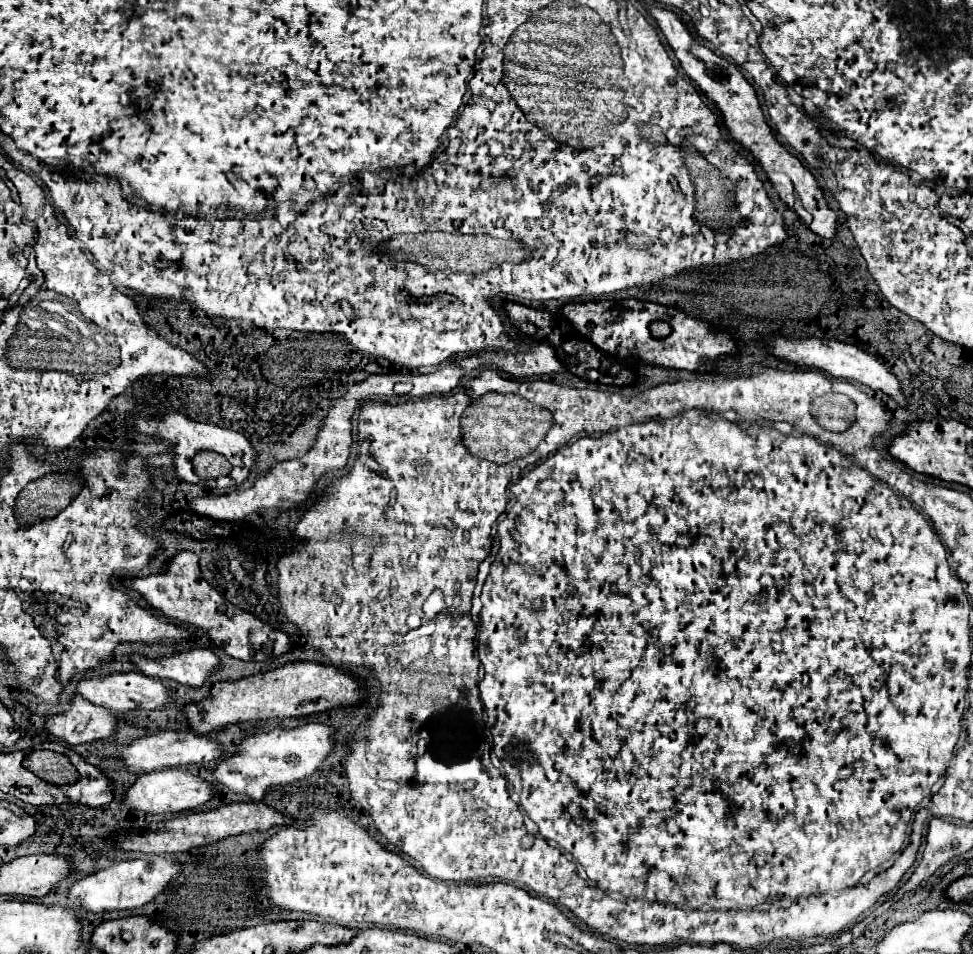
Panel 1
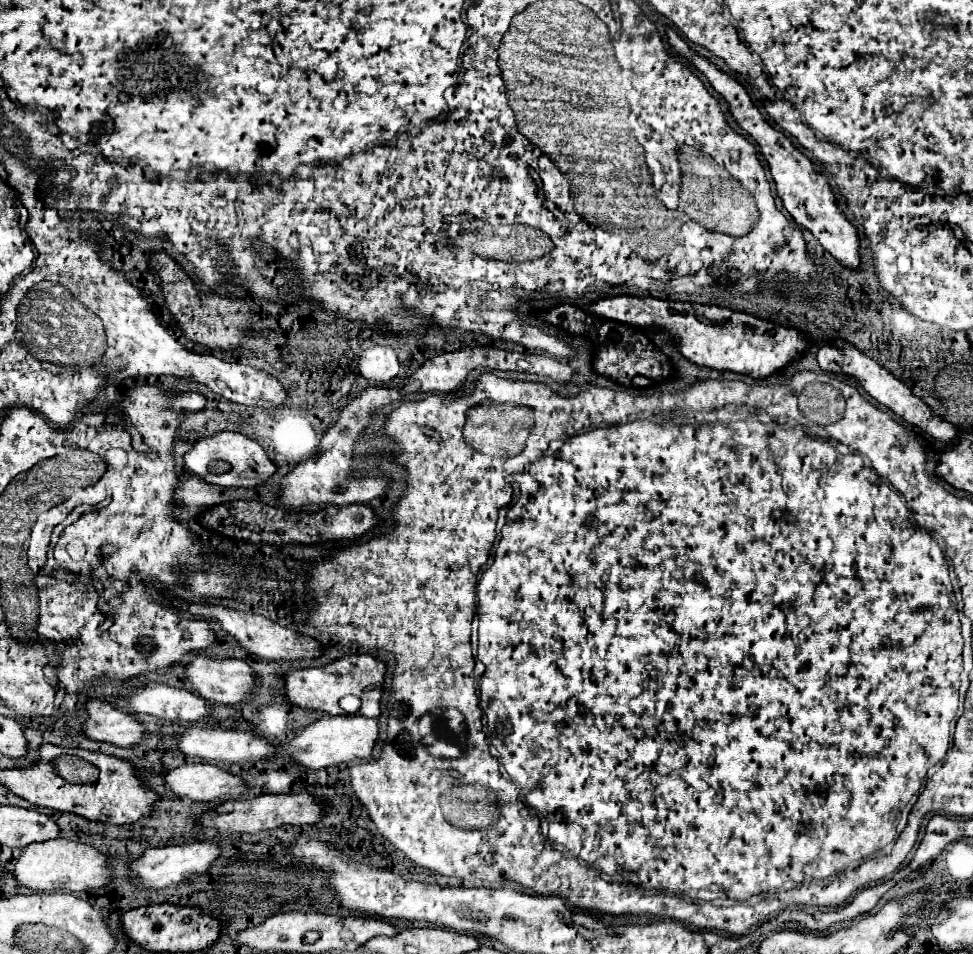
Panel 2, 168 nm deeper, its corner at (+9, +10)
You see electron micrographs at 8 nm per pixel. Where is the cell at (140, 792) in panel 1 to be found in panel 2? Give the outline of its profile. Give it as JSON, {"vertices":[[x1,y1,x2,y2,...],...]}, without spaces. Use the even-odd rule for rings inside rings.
{"vertices":[[184,764,166,776,166,784,178,796,188,796,196,802,212,802,222,796,236,798,246,792,246,782,212,764]]}

